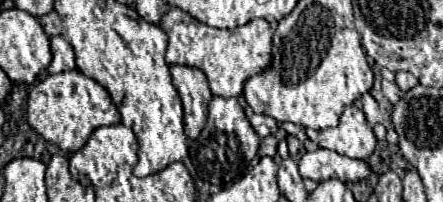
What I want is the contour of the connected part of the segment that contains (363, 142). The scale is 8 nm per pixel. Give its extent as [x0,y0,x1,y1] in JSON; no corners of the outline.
[318,105,377,159]

